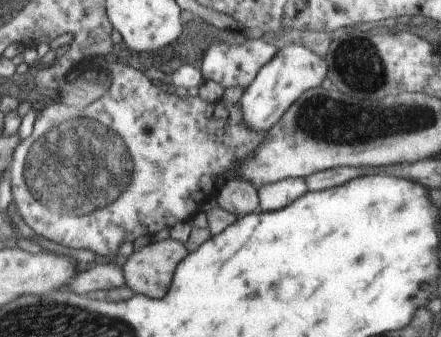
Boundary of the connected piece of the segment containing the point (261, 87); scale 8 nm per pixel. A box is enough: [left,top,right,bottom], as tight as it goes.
[238,42,327,132]

